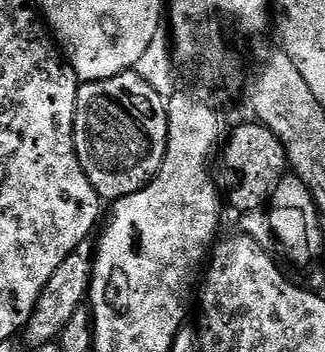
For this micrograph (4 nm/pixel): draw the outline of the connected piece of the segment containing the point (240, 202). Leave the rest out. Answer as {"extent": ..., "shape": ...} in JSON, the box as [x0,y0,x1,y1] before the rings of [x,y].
{"extent":[213,122,289,213],"shape":[[[250,122],[237,124],[235,132],[232,135],[230,132],[222,140],[221,150],[213,163],[215,186],[229,204],[230,210],[232,207],[238,213],[262,212],[270,204],[277,185],[289,171],[287,154],[279,138],[264,123]]]}

